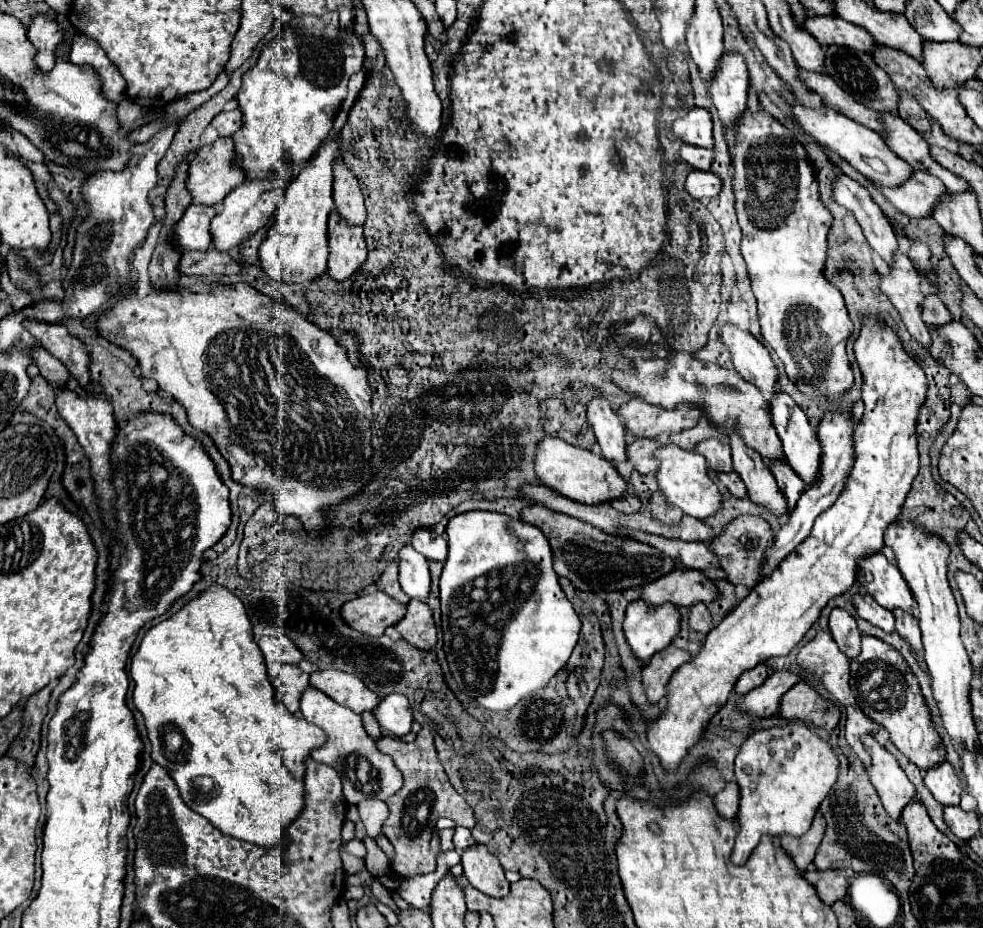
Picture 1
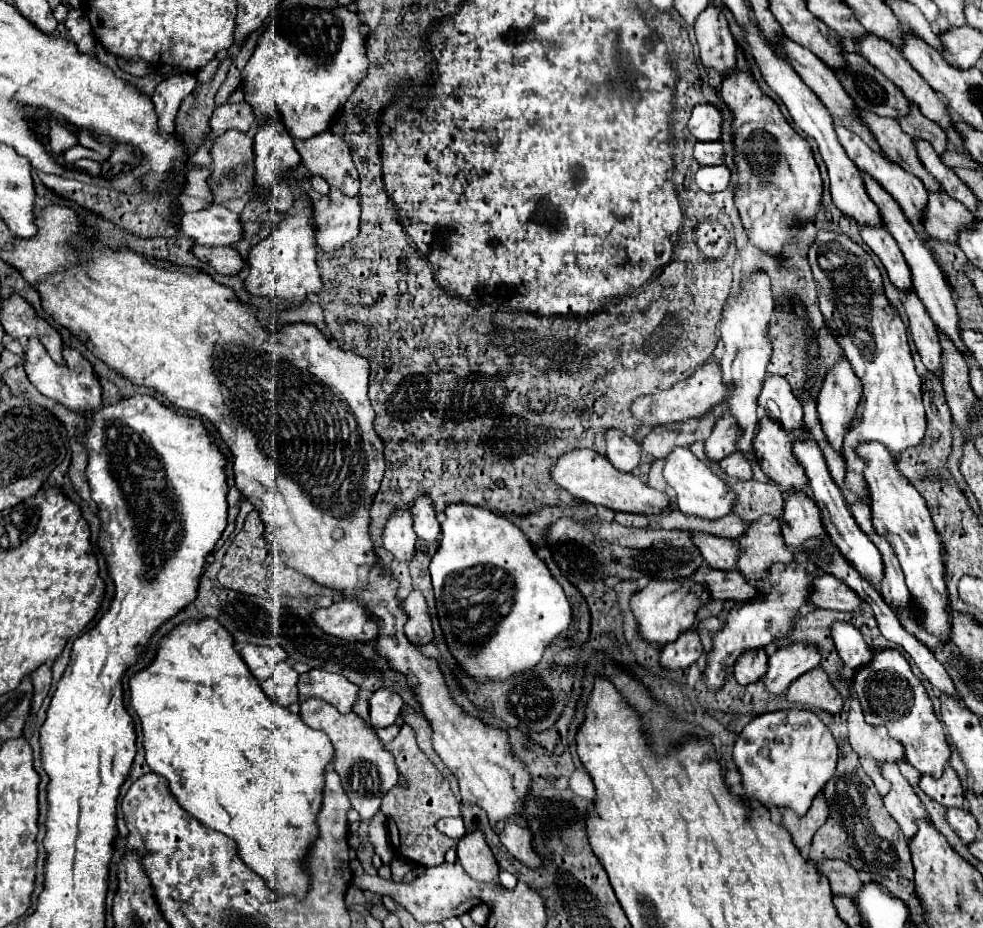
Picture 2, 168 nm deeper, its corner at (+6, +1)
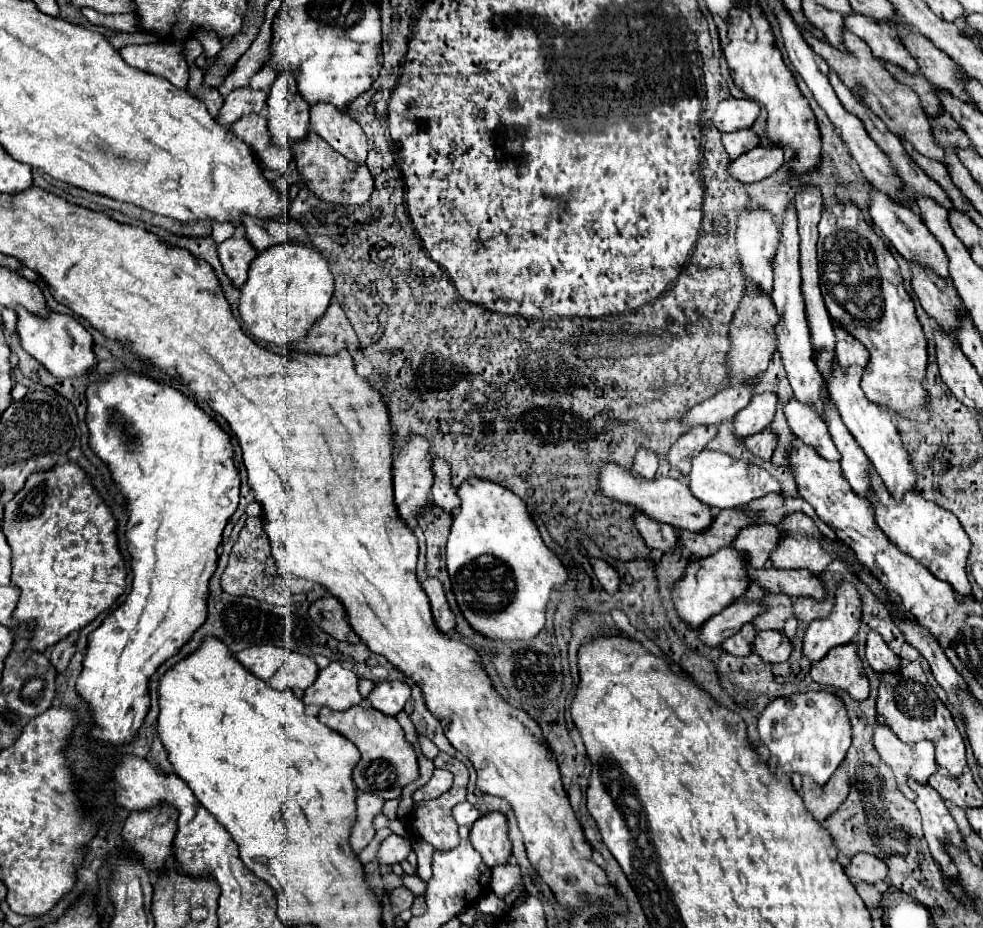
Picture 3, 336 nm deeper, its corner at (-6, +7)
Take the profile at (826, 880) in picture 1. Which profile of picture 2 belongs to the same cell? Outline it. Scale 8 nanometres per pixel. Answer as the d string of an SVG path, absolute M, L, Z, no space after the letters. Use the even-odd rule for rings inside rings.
M822 861L818 871L828 877L830 887L832 887L832 895L846 895L846 897L856 897L862 881L858 879L858 873L854 867L850 867L844 861Z

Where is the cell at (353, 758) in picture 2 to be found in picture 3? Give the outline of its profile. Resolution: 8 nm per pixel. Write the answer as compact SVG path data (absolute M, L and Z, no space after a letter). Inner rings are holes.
M356 705L348 711L332 711L328 707L322 707L318 713L318 719L328 725L330 729L338 731L346 739L350 739L362 753L360 763L354 769L354 783L360 791L376 793L384 799L398 799L402 789L418 779L418 763L416 753L410 747L410 743L404 739L404 731L396 717L388 717L372 707Z

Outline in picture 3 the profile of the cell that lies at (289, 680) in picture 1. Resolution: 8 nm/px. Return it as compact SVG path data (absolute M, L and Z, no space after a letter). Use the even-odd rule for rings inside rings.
M290 651L286 655L284 665L272 675L270 685L278 691L292 691L292 689L308 689L318 677L318 665L312 657L300 655Z

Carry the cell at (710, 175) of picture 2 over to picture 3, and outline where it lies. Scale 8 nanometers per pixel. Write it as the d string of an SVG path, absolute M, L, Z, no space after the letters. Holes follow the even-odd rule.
M756 147L730 163L728 171L742 183L754 183L770 177L784 165L784 151L780 147Z

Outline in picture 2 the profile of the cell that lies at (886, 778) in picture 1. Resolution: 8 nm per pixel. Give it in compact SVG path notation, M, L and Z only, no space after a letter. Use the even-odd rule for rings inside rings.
M880 763L882 777L890 781L892 789L888 795L882 797L886 811L892 815L892 819L900 825L906 839L910 839L916 833L916 821L928 819L928 813L918 799L918 795L912 791L908 779L900 773L898 763Z

